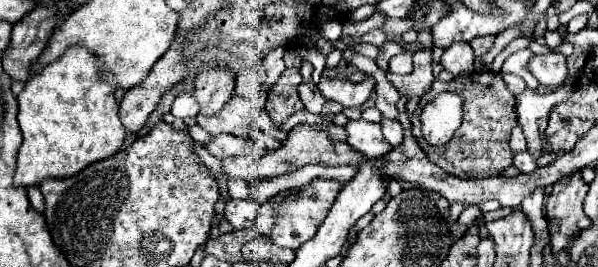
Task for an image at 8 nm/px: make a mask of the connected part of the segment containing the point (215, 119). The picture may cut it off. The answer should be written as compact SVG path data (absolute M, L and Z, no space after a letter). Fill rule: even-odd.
M233 96L219 114L205 118L201 122L197 118L197 124L201 124L211 136L233 134L239 138L249 138L251 122L253 122L253 106L249 100L239 96Z

